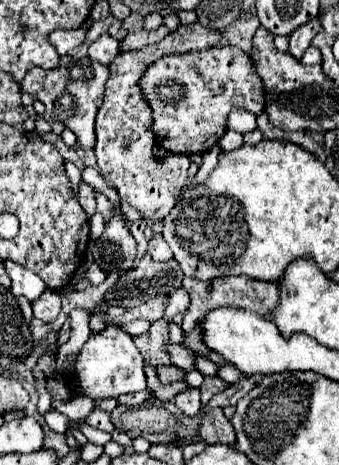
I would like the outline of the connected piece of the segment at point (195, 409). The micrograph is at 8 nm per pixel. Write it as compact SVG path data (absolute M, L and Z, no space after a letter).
M189 388L189 390L181 392L181 394L177 394L173 404L187 416L195 416L201 410L201 398L199 398L199 392L195 388Z

